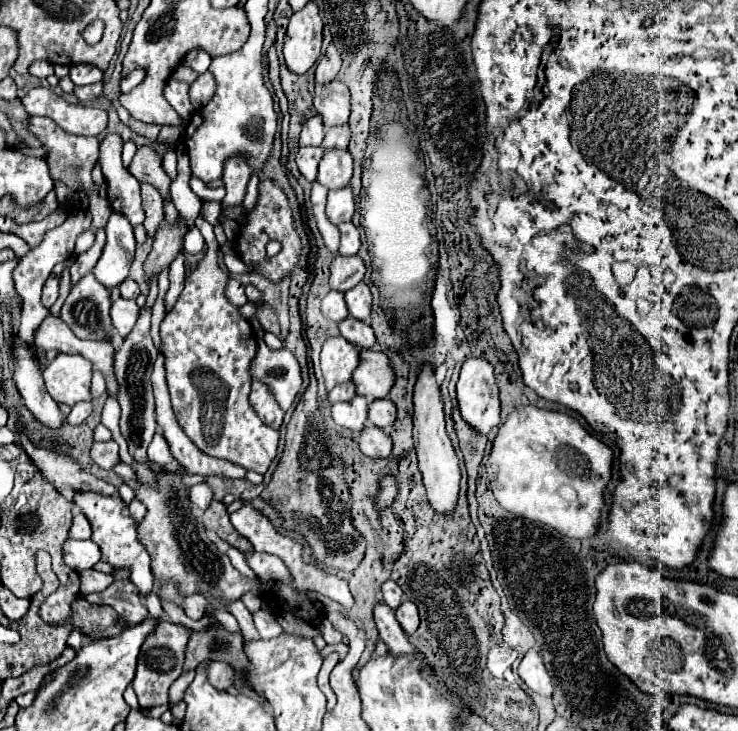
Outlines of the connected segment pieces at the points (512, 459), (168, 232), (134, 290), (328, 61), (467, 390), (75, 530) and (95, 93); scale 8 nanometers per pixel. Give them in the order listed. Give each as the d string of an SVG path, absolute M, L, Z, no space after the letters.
M526 405L510 413L508 421L500 427L488 457L488 465L492 467L494 497L506 511L540 521L570 539L590 539L596 535L600 525L604 493L612 479L612 459L614 451L602 441L594 439L570 415Z
M178 215L176 223L168 223L166 219L160 221L156 237L154 237L154 247L152 253L146 259L144 271L146 271L146 279L152 273L158 273L162 267L170 265L174 261L174 257L182 251L184 247L184 235L186 235L188 227L184 225L182 217Z
M126 279L122 285L120 285L120 291L122 291L122 297L124 299L136 299L140 295L140 287L134 279Z
M330 43L328 49L326 49L326 55L318 61L318 67L316 67L316 85L320 87L322 83L332 81L332 79L338 75L340 65L342 65L340 51L336 49L336 45Z
M482 357L466 359L458 379L458 407L462 419L480 435L500 425L500 399L492 365Z
M76 511L74 521L72 521L72 527L70 527L70 537L72 537L72 539L90 539L90 535L92 535L90 521L86 519L84 513Z
M88 85L88 87L76 87L74 95L80 99L80 101L94 101L102 95L102 85Z

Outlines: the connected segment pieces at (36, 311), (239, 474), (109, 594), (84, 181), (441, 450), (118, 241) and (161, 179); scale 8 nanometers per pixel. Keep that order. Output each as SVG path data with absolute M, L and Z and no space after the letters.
M86 209L74 211L74 213L66 219L66 223L62 223L60 227L48 231L46 237L44 237L44 241L42 241L38 247L30 249L30 251L18 261L18 265L16 265L16 269L14 269L14 273L12 273L16 291L18 291L18 295L24 299L24 303L22 303L22 317L20 317L18 337L34 351L34 355L36 355L38 361L40 361L40 365L44 365L44 353L40 353L40 351L36 349L36 345L34 345L34 335L36 335L36 329L42 325L42 321L50 315L50 311L44 309L42 303L40 303L42 285L44 285L44 281L48 279L48 275L52 273L52 267L54 267L56 263L68 259L68 257L74 253L74 241L76 241L76 237L78 237L84 229L88 229L90 225L92 225L90 211L86 211Z
M159 354L152 367L152 387L154 387L154 397L156 397L156 421L158 421L160 429L164 431L162 435L164 435L164 439L166 439L168 445L170 445L172 457L174 457L188 473L196 473L196 475L220 475L220 477L228 477L228 479L246 479L246 469L244 469L244 467L238 467L238 465L234 465L234 463L228 463L228 461L222 461L222 459L216 459L216 457L206 457L206 455L182 433L182 429L180 429L180 425L178 425L178 421L176 421L176 417L174 417L170 397L168 397L164 362L164 356Z
M128 579L112 583L102 593L86 595L86 599L90 603L102 603L102 605L114 607L128 625L132 625L132 623L136 625L138 621L142 621L142 619L148 617L148 609L142 603L138 587L132 581L128 581Z
M30 117L30 131L34 135L38 135L38 139L42 141L42 145L46 145L50 149L50 155L46 157L48 161L48 167L50 167L50 175L52 177L58 177L62 181L66 181L66 185L70 185L70 189L80 189L82 191L90 191L94 189L94 183L92 183L92 167L94 163L98 161L98 137L96 139L86 139L86 137L76 137L76 135L70 135L66 131L62 131L52 119L48 117Z
M430 363L422 365L418 381L414 385L414 447L432 509L442 515L452 513L458 501L460 469L458 469L458 457L444 429L444 399L436 381L436 373Z
M112 213L106 225L106 245L94 267L96 279L108 289L120 285L128 277L134 251L136 241L130 221L122 213Z
M140 147L132 159L130 173L140 183L152 183L162 193L162 197L166 199L164 201L164 215L166 217L178 215L176 207L170 203L170 177L164 173L162 159L156 155L156 151L152 151L148 147Z

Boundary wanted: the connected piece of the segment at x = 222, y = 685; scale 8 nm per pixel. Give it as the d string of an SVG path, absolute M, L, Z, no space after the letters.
M212 661L210 663L210 683L216 689L220 689L220 691L230 689L232 679L234 679L234 669L230 667L230 663L222 663L222 661Z

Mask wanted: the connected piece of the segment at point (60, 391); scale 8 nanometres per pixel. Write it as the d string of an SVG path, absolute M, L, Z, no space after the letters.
M60 353L54 361L50 361L44 371L44 383L48 393L56 403L76 405L78 401L92 401L90 395L90 379L92 379L92 363L78 355Z

